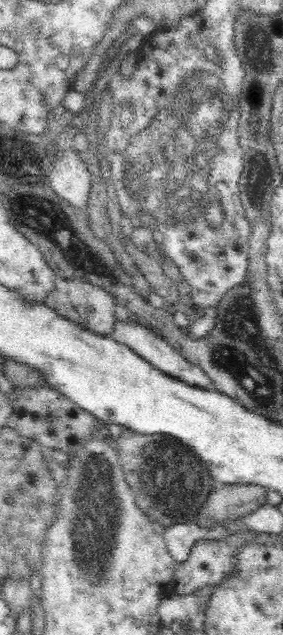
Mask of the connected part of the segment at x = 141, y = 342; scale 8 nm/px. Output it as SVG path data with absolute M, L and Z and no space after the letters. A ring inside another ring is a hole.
M132 320L128 324L120 324L116 322L114 326L114 338L126 345L130 345L137 353L140 353L142 357L146 357L146 360L150 361L155 368L162 370L166 375L180 380L190 387L200 388L202 391L207 389L216 390L213 377L210 376L204 368L200 365L190 361L180 351L177 351L171 344L168 344L157 331L152 331L148 327L144 327L138 321Z

